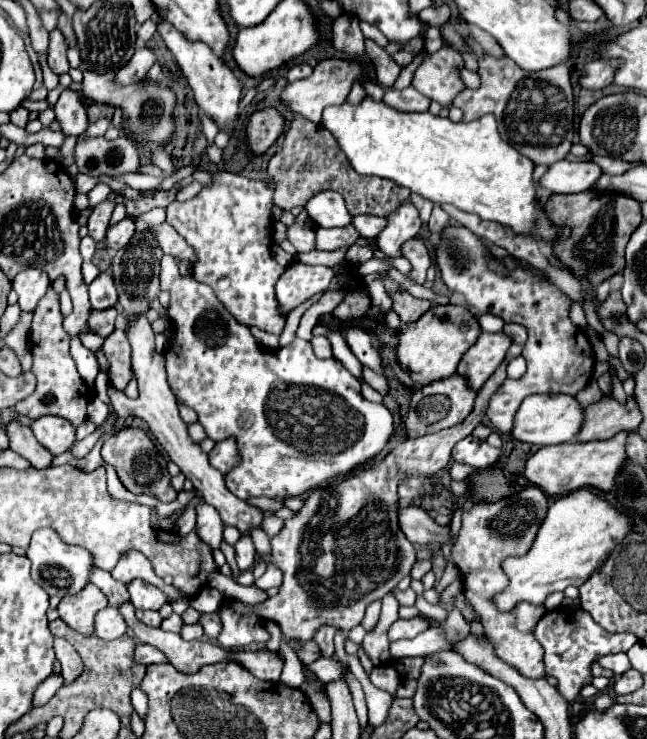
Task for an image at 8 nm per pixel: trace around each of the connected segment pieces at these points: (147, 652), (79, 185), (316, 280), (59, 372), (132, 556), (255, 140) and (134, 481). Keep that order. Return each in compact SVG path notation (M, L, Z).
M136 644L136 660L142 664L160 664L160 662L168 662L166 654L160 652L154 646L148 644Z
M77 174L74 180L76 191L83 194L87 194L96 184L99 183L98 178L92 178L85 174Z
M292 262L280 282L276 284L276 298L280 298L280 308L290 312L310 296L328 290L330 280L334 278L334 270L326 266L304 266L300 262Z
M50 288L46 298L40 300L40 304L34 310L34 320L30 328L30 338L32 338L32 372L38 380L36 390L18 402L14 408L18 414L28 416L30 420L42 418L42 416L60 416L66 418L70 424L80 426L86 420L86 404L88 404L88 392L86 384L80 378L76 370L76 362L70 356L70 338L64 334L62 328L62 314L60 314L60 304L58 304L58 294Z
M128 550L128 552L124 552L122 556L124 556L124 558L120 558L118 564L116 564L116 568L112 570L112 576L114 576L116 580L128 584L130 580L140 578L140 580L150 582L150 584L154 584L154 586L164 584L164 580L154 574L150 560L148 560L142 552L138 552L138 550Z
M264 108L260 112L254 112L246 130L248 146L256 154L266 152L284 132L284 126L286 126L286 118L278 108Z
M124 428L120 434L110 436L102 446L102 458L114 466L120 482L134 494L148 494L160 502L174 502L174 488L170 486L170 474L166 470L166 458L158 452L150 436L140 428Z

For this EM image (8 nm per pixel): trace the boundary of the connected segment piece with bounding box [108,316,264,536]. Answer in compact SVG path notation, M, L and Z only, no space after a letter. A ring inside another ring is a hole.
M146 316L134 318L128 324L128 340L132 346L132 368L136 372L138 378L138 386L140 386L140 396L136 400L130 400L124 396L122 390L118 390L116 394L112 394L112 390L108 390L114 412L116 412L116 420L114 420L114 430L112 434L122 430L122 422L130 416L136 414L142 420L146 420L150 432L154 434L154 438L160 442L160 446L166 450L166 454L170 456L170 460L174 464L178 464L178 468L186 474L186 478L194 484L194 490L198 490L208 504L212 504L218 512L220 518L224 522L224 526L234 526L240 530L242 536L248 536L254 528L262 528L262 520L264 520L264 512L258 506L252 506L240 498L236 498L224 484L224 476L214 470L208 464L208 454L204 454L200 450L200 446L196 442L192 442L192 438L188 436L186 430L186 422L180 418L178 414L178 406L176 406L176 396L170 390L168 378L166 378L166 368L164 368L164 354L158 354L154 350L154 330L150 326L150 322L146 320Z

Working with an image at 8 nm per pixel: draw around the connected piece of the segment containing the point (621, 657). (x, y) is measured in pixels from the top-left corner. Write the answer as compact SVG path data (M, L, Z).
M606 654L606 656L600 656L598 664L602 668L606 668L606 670L612 670L614 674L622 674L622 672L626 672L630 668L626 654Z

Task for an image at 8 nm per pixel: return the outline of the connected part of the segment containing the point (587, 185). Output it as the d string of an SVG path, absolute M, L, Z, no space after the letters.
M560 160L550 166L550 170L542 176L540 184L554 194L572 194L590 190L598 178L602 176L602 168L588 160L588 162L568 162Z

